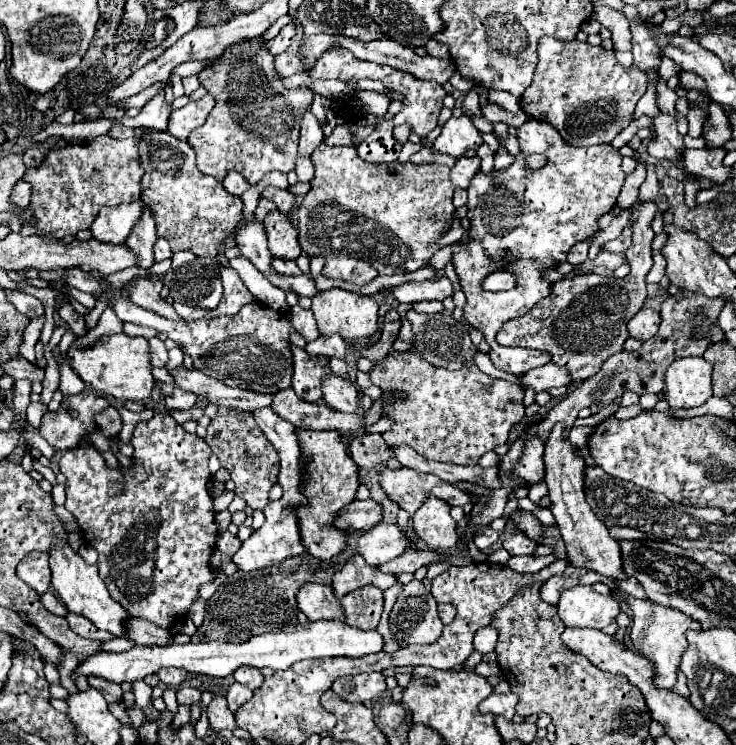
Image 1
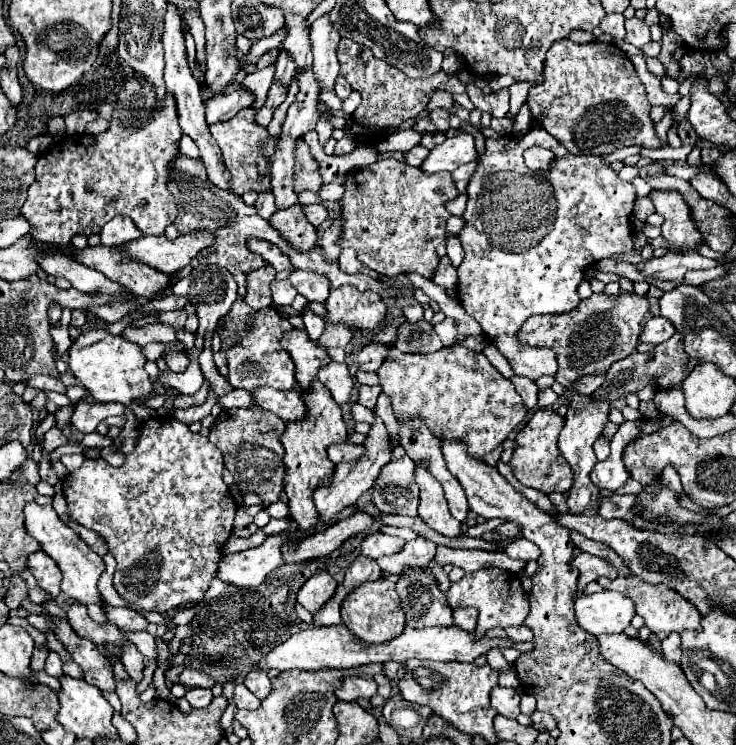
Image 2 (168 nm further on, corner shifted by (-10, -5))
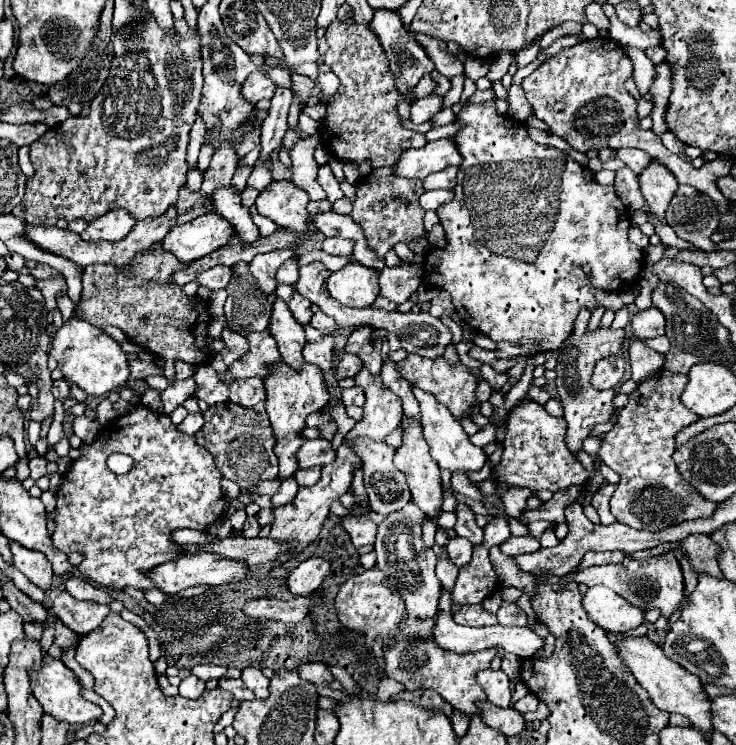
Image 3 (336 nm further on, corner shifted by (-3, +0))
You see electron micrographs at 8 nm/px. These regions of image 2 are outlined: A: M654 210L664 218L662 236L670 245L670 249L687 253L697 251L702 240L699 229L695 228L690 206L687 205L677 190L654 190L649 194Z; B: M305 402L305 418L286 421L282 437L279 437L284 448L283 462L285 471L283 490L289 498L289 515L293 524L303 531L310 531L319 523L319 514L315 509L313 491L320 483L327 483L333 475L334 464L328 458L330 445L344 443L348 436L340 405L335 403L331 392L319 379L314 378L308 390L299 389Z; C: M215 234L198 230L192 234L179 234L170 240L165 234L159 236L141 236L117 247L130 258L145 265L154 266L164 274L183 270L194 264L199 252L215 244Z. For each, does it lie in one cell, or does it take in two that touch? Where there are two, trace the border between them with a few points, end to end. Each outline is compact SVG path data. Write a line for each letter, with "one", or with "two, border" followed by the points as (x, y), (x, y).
A: one
B: one
C: one

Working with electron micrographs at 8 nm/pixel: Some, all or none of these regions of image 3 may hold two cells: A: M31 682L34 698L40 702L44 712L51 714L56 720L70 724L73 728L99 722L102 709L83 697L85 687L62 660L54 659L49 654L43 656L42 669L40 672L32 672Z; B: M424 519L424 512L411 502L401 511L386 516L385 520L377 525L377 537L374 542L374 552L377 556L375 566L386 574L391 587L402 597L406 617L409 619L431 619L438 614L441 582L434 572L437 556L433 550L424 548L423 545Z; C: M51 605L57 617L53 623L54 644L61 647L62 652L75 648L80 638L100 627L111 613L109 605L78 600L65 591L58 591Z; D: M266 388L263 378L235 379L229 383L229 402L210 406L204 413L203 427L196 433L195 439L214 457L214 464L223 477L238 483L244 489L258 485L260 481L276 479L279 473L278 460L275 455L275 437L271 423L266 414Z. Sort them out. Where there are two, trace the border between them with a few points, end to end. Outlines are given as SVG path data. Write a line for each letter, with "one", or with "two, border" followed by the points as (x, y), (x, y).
A: one
B: one
C: two, border (57, 618), (69, 628), (80, 637)
D: two, border (229, 402), (232, 401), (245, 407), (253, 406), (259, 402), (264, 403)

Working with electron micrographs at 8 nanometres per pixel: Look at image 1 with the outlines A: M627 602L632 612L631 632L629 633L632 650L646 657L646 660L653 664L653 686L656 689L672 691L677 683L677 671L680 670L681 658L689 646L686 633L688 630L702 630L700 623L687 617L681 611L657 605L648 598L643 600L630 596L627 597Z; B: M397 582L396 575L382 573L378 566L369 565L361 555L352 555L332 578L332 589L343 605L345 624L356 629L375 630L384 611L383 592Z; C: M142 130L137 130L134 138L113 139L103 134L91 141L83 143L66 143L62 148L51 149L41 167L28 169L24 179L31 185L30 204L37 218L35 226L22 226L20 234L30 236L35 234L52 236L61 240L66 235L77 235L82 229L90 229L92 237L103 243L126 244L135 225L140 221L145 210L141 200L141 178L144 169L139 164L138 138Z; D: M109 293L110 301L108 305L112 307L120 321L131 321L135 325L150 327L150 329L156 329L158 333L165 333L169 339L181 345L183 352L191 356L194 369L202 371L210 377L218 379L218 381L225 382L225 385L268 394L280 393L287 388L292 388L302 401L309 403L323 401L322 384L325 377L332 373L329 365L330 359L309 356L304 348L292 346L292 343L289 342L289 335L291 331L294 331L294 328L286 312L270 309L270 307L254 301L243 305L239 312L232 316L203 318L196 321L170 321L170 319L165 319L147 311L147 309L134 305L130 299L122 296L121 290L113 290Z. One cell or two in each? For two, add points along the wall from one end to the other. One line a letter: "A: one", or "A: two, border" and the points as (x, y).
A: one
B: two, border (382, 592), (373, 584), (365, 584), (347, 592), (339, 599)
C: two, border (140, 198), (110, 206), (104, 205), (97, 212), (89, 226), (90, 228)
D: two, border (291, 345), (292, 366), (291, 387)

